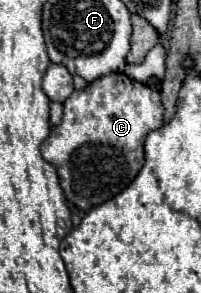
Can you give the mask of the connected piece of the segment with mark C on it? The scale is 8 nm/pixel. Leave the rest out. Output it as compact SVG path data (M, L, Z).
M114 72L90 82L84 90L74 90L64 102L64 116L58 126L54 126L48 138L42 142L42 158L50 162L60 178L60 186L74 206L80 210L90 210L118 192L122 192L140 172L144 164L144 136L162 126L164 106L160 92L142 82L128 78L122 72Z

